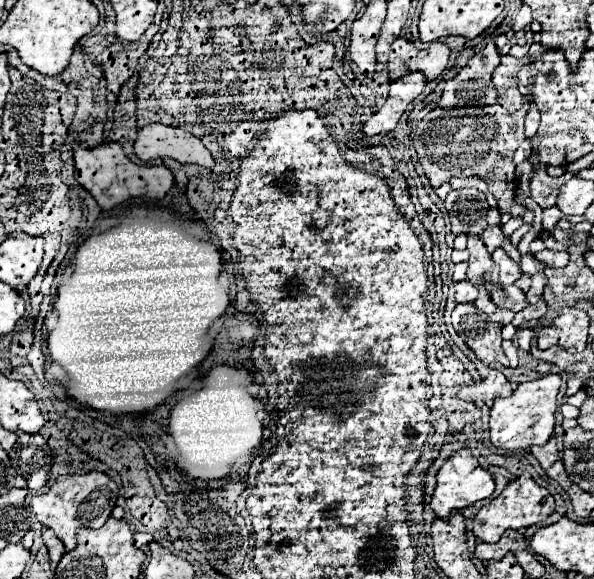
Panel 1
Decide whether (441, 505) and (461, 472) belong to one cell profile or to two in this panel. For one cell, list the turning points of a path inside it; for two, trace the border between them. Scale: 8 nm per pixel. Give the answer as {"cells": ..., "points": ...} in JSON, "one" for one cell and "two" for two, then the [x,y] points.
{"cells":"one","points":[[458,478]]}

